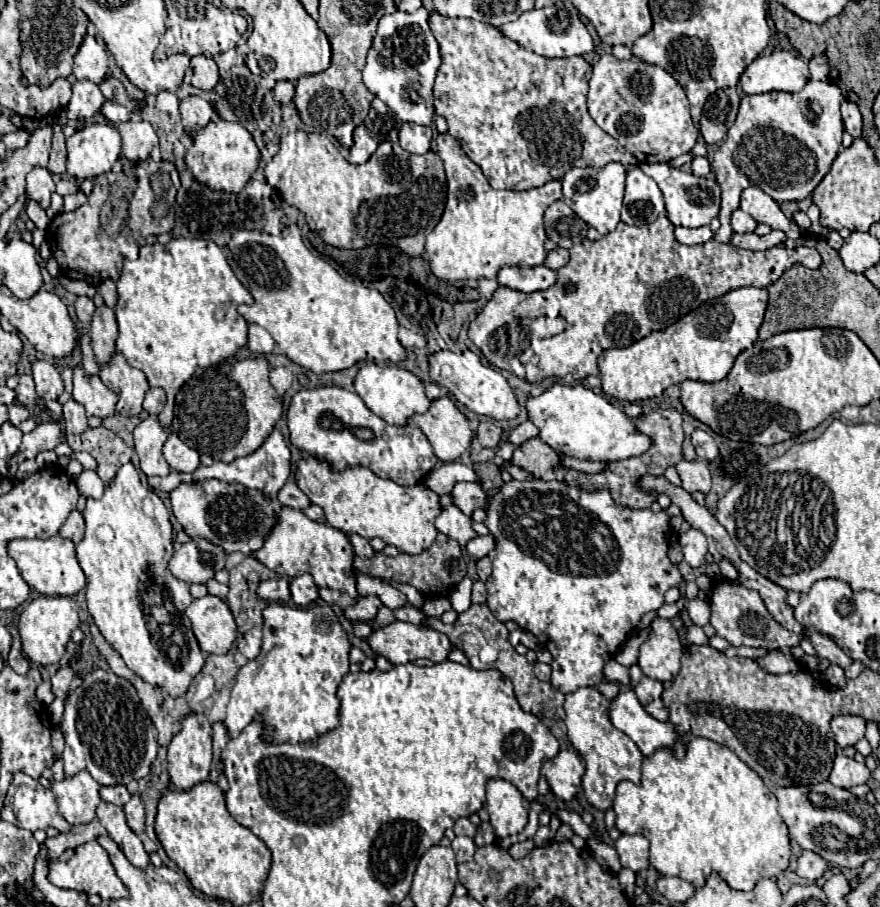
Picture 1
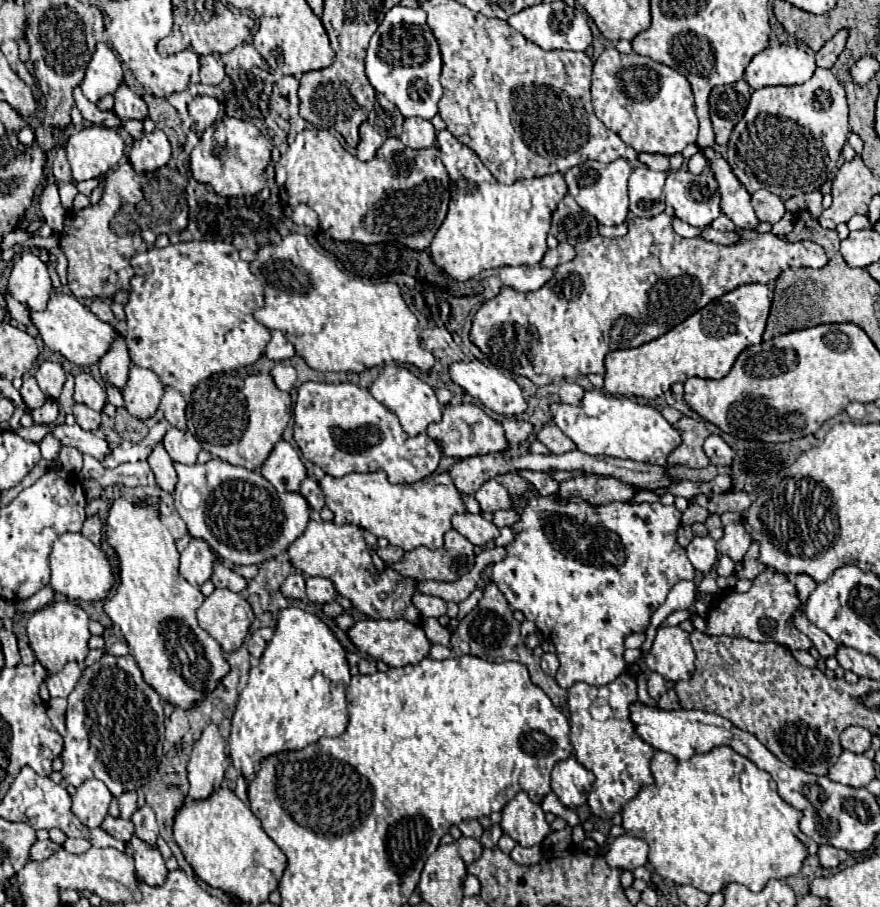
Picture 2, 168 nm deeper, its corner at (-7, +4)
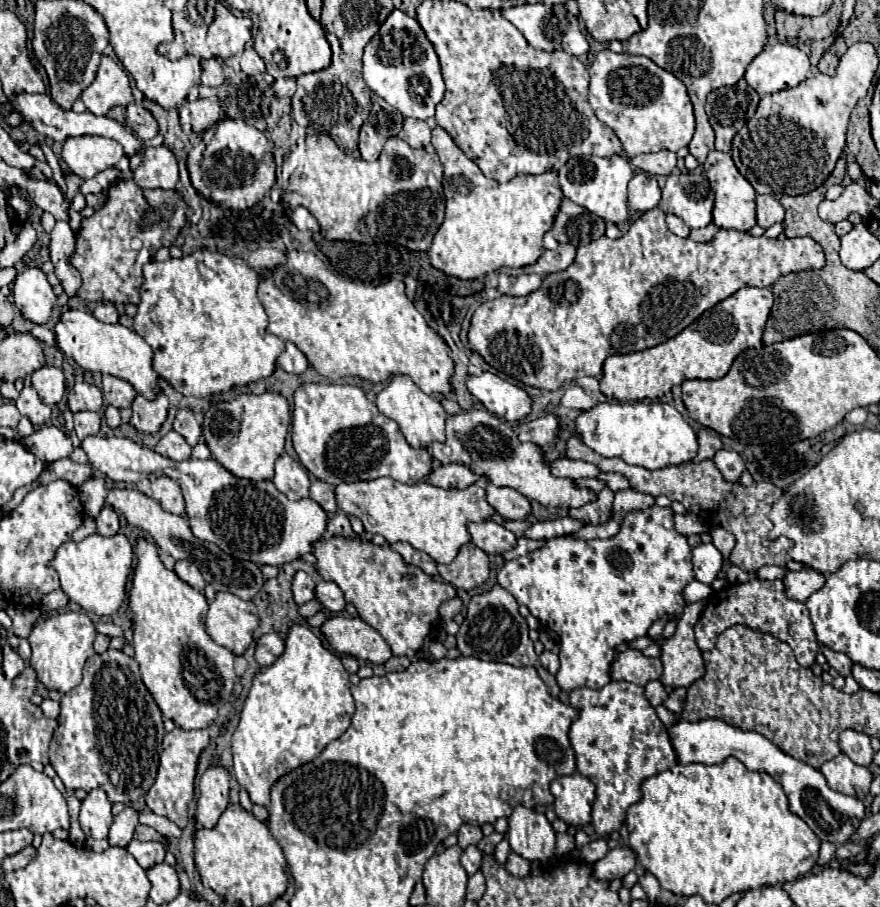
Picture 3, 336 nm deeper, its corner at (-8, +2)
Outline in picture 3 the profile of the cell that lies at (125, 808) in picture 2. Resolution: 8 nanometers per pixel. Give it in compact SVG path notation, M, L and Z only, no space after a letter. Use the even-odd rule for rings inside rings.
M126 806L118 816L114 816L114 822L110 826L110 834L108 834L110 846L124 848L132 840L136 824L138 824L138 812L132 806Z

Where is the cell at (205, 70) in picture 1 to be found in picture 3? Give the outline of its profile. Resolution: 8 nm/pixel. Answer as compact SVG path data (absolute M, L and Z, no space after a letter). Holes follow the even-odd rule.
M212 58L212 60L202 60L202 84L204 86L220 86L224 82L224 72L222 72L222 64ZM206 62L206 64L204 64ZM210 82L210 84L206 84ZM218 82L218 84L216 84Z

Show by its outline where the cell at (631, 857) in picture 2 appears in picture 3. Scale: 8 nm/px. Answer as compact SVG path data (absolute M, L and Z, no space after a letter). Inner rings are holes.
M618 846L594 864L596 878L600 880L624 878L630 870L634 870L634 866L636 866L636 854L630 846Z

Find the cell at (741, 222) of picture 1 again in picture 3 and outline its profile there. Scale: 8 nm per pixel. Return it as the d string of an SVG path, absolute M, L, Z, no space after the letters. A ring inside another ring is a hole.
M712 150L704 162L704 172L710 180L710 186L714 190L714 224L718 228L734 228L734 230L750 230L752 226L756 226L756 192L750 186L750 182L738 172L738 168L734 166L730 154Z

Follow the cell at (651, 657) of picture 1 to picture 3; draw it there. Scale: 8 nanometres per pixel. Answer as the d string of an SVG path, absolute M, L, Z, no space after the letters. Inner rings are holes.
M702 602L686 604L682 618L678 620L676 634L662 640L660 660L662 660L664 672L660 676L660 682L664 686L688 688L692 682L704 676L702 652L694 642L694 624L700 618L702 610L704 610Z

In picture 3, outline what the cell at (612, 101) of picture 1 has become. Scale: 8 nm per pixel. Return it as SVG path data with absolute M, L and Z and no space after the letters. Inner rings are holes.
M612 50L596 54L590 66L590 106L596 118L616 132L628 158L640 152L678 152L690 144L696 128L684 82L646 56L614 54Z

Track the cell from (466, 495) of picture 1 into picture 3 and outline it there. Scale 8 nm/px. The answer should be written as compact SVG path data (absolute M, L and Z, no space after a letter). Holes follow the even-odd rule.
M488 484L486 500L506 520L524 520L530 514L530 500L512 488Z

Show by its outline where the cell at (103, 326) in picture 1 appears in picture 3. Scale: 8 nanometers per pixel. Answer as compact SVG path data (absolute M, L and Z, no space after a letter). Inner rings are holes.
M104 376L102 378L102 394L104 398L108 400L108 404L116 406L116 408L124 408L124 406L130 406L134 396L136 396L136 390L132 388L130 382L118 378L118 376Z

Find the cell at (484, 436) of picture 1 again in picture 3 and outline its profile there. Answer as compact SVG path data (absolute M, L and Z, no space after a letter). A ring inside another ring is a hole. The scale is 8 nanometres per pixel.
M546 414L532 422L524 422L518 426L518 440L534 442L542 450L550 448L558 434L558 418L554 414Z

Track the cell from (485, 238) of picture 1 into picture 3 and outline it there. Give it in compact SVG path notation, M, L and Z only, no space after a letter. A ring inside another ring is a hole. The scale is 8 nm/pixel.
M432 130L432 146L444 166L446 218L428 250L430 264L460 280L474 280L502 266L520 268L534 264L544 252L542 238L552 228L562 202L558 174L516 176L506 184L498 184L482 174L446 130Z

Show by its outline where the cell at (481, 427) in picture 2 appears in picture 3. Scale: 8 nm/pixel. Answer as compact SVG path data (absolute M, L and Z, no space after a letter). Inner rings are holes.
M466 410L446 418L446 440L430 444L432 456L442 464L458 462L472 466L474 472L484 472L484 476L496 486L510 486L524 494L530 500L536 500L544 506L566 506L580 508L586 502L594 500L592 490L574 488L570 478L554 478L548 464L542 460L540 448L536 444L520 442L516 432L498 416L486 410Z

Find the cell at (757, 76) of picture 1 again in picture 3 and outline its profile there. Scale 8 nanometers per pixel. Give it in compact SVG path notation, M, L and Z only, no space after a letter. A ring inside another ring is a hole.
M790 44L766 46L746 68L746 82L760 94L780 92L806 80L810 56Z

